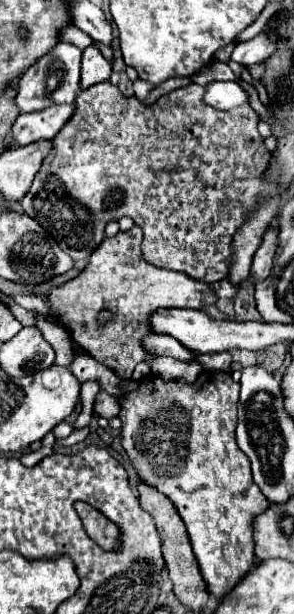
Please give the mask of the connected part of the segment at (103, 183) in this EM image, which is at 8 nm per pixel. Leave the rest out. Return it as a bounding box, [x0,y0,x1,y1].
[20,81,278,283]

